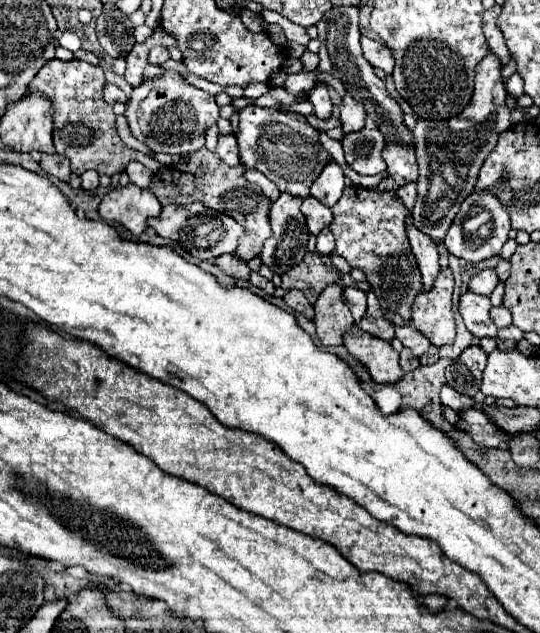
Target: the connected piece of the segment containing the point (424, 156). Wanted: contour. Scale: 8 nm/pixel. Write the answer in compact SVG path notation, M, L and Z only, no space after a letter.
M489 53L475 69L473 99L461 115L445 121L417 119L415 129L411 129L419 163L419 197L411 213L411 223L419 231L425 231L435 245L443 243L447 229L457 215L457 207L473 193L479 169L493 151L499 133L511 127L511 109L505 99L507 91L501 83L501 63L495 53Z

